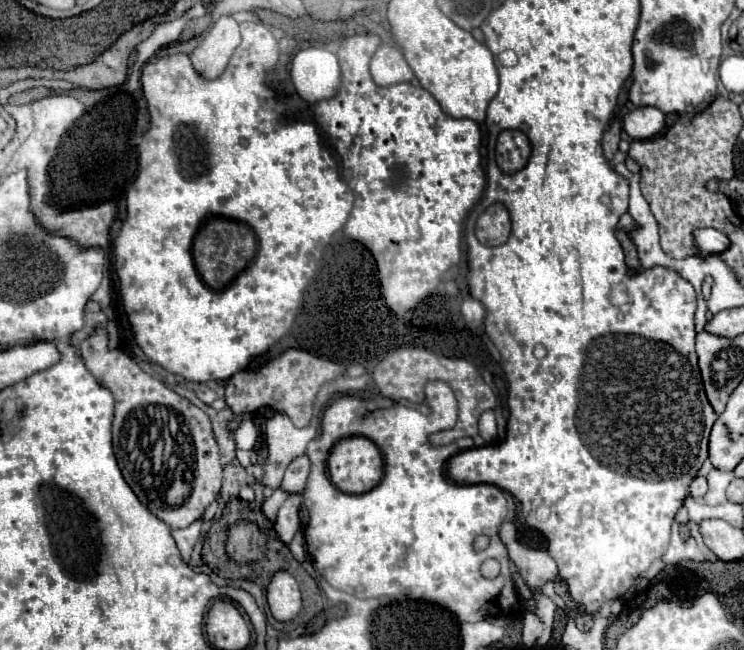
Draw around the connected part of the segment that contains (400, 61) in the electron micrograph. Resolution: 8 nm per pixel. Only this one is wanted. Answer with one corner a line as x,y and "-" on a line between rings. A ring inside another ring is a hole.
382,43
378,47
378,51
370,61
370,73
372,79
382,87
414,79
414,71
404,59
402,49
394,43

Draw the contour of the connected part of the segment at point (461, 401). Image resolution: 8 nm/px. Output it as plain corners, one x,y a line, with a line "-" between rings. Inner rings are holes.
402,347
402,349
396,349
390,355
386,355
374,369
374,381
384,397
390,397
394,401
398,401
398,397
404,397
412,403
424,401
424,387
428,381
444,381
450,385
450,389
454,391
454,395
458,399
458,423
452,431
442,433
444,441
434,441
432,445
446,445
460,437
478,435
480,413
486,409
494,409
494,405
496,405
496,397
494,397
492,389
482,381
478,369
472,363
468,363
464,359
440,357
436,353
426,351
424,347
-
398,375
404,375
404,377
400,379
-
398,385
400,385
400,395
398,395

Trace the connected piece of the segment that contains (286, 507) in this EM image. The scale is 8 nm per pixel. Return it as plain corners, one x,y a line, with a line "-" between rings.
292,493
292,495
288,495
288,499
284,501
284,505
278,511
276,531
278,531
278,537
284,543
290,543
292,537
294,537
294,533
300,529
298,509
300,509
302,501
304,501
304,495
302,493

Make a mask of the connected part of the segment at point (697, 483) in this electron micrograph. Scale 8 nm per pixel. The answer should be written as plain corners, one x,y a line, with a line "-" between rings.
696,477
696,479
692,481
692,485
690,485
690,495
692,495
694,499
698,499
698,497
704,497
706,491
708,491
708,481
706,481
706,477

